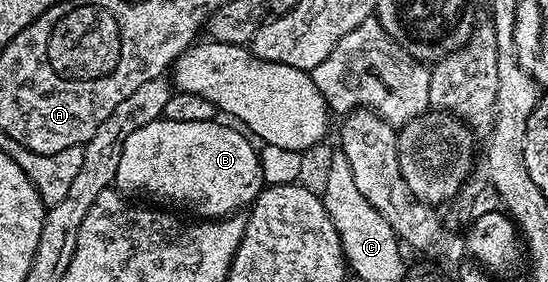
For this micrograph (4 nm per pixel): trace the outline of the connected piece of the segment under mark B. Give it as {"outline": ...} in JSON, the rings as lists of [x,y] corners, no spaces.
{"outline":[[[160,119],[133,131],[133,135],[125,139],[114,188],[124,195],[140,193],[143,197],[152,197],[155,200],[152,202],[162,203],[176,210],[188,209],[189,212],[195,213],[191,215],[199,219],[222,219],[242,210],[239,209],[242,205],[250,206],[265,185],[260,154],[256,146],[251,146],[252,138],[246,132],[219,124],[218,120],[205,123],[181,123]]]}

